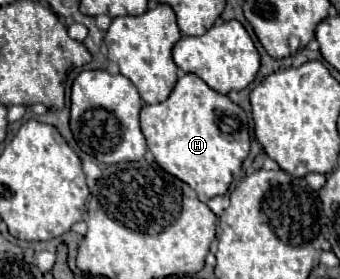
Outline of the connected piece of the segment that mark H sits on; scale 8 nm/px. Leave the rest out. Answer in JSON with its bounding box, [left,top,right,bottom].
[140,73,250,197]

